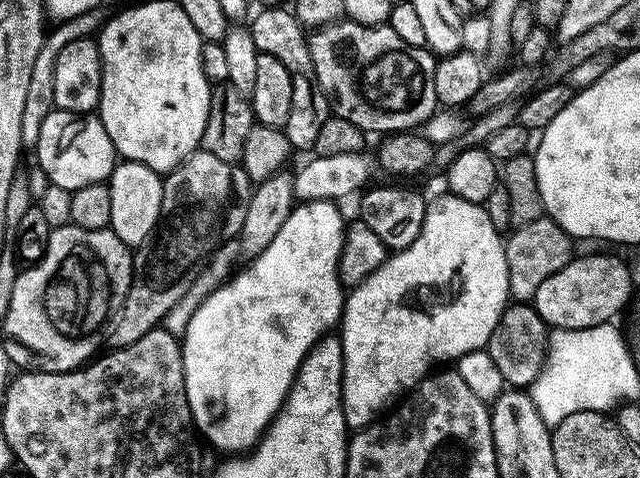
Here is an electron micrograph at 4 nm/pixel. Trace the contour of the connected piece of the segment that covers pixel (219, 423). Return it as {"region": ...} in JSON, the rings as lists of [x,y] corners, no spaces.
{"region":[[[334,202],[299,203],[280,224],[280,234],[276,234],[276,238],[272,238],[270,245],[255,260],[249,261],[245,265],[246,269],[234,281],[231,279],[229,282],[223,283],[206,297],[206,300],[192,314],[192,318],[187,324],[186,333],[181,337],[180,343],[184,378],[186,379],[186,397],[188,398],[192,423],[201,435],[203,432],[218,448],[234,448],[237,444],[248,443],[250,439],[253,441],[269,425],[274,413],[278,411],[282,401],[285,400],[291,384],[294,383],[294,375],[302,365],[302,360],[307,352],[314,347],[316,337],[323,331],[321,328],[325,324],[337,325],[342,319],[344,285],[338,278],[338,255],[342,250],[344,219],[342,220],[341,214],[338,213],[337,206],[339,205]]]}

